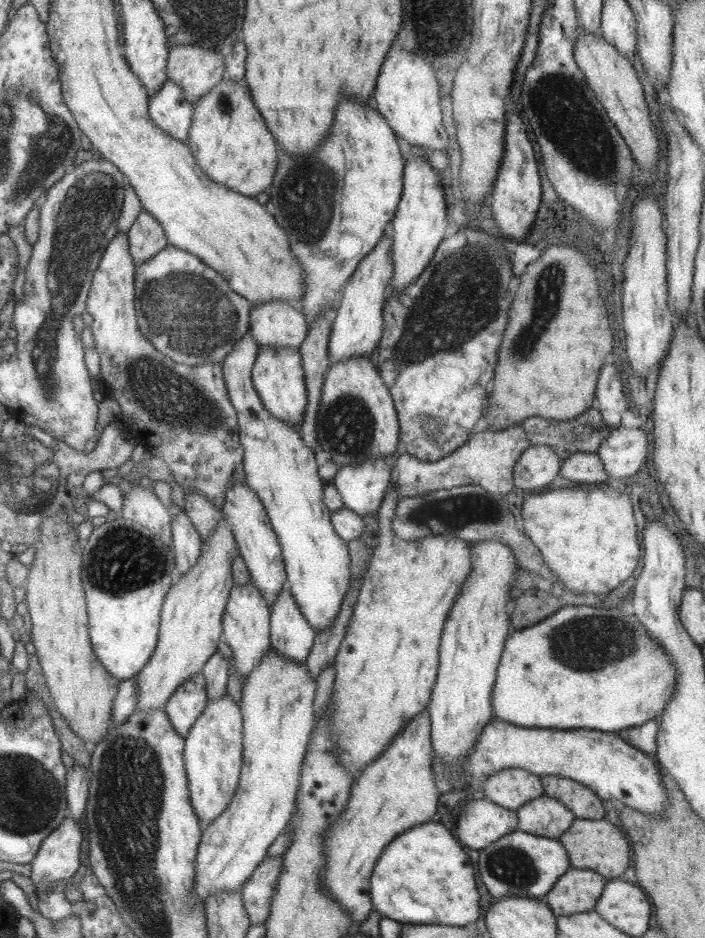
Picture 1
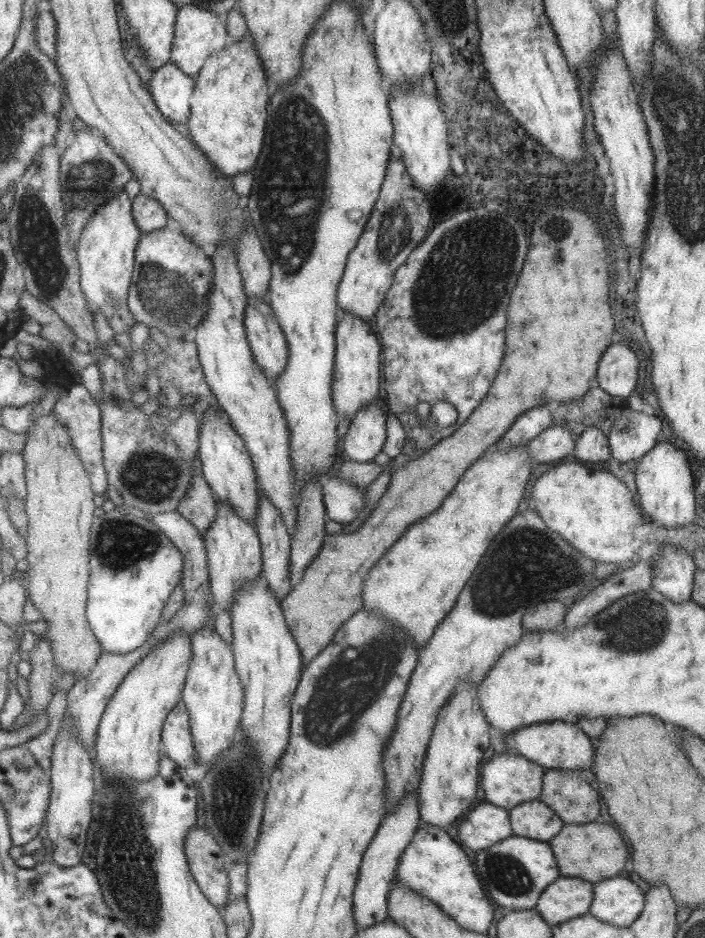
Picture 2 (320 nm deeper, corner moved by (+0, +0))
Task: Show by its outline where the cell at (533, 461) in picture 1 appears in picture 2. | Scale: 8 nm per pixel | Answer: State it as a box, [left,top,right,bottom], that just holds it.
[526,425,575,466]

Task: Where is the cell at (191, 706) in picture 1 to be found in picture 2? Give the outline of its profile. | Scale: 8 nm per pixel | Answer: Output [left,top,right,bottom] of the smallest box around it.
[161,701,200,768]

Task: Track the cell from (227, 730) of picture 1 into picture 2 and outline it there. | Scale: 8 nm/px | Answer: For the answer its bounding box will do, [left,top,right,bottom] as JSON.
[180,628,244,766]

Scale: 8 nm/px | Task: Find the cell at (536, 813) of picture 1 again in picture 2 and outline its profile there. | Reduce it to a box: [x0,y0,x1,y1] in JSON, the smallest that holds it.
[508,799,563,840]

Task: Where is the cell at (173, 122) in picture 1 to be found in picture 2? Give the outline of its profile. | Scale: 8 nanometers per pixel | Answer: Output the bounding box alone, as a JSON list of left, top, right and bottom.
[149,63,194,125]

